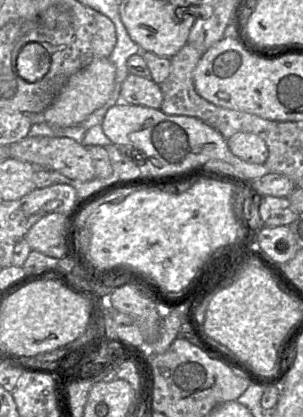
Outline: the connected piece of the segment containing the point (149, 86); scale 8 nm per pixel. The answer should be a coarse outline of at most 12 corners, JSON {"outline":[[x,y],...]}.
{"outline":[[129,74],[126,104],[160,109],[163,93],[151,78]]}

